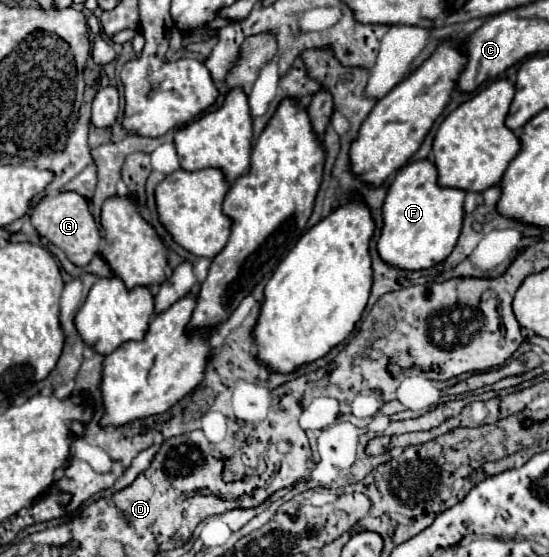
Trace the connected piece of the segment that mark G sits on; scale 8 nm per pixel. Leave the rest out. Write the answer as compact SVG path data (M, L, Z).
M65 191L51 199L39 201L31 213L31 225L37 229L41 237L59 247L67 255L67 259L79 267L85 267L99 253L101 247L99 229L95 225L93 215L89 213L89 201L79 193Z

